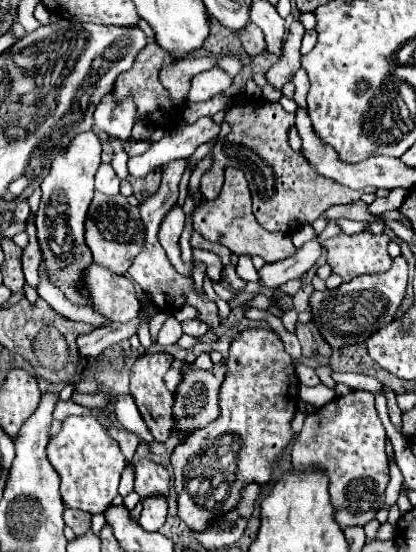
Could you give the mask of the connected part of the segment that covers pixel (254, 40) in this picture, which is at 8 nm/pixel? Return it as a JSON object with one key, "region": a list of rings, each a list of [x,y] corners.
{"region":[[[251,22],[247,24],[247,28],[243,28],[243,32],[239,32],[239,40],[249,56],[257,56],[257,54],[265,52],[263,32],[259,32],[259,28],[255,28],[255,24],[251,24]]]}

